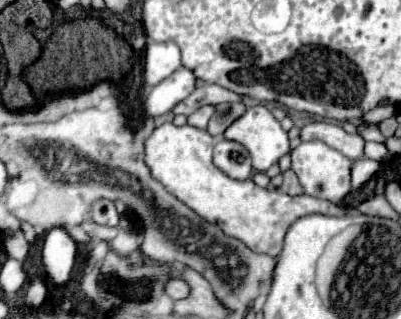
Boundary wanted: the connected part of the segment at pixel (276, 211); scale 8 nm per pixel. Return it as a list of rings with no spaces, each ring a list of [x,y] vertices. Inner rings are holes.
[[[165,122],[157,126],[153,134],[147,138],[145,162],[151,170],[151,176],[157,178],[173,196],[177,196],[203,220],[217,224],[227,236],[241,240],[253,252],[279,256],[289,226],[303,216],[343,216],[343,208],[335,206],[329,200],[313,198],[307,194],[293,198],[279,190],[259,188],[257,184],[253,184],[253,180],[241,182],[229,178],[211,162],[211,148],[215,146],[215,142],[215,136],[195,126],[175,126],[171,122]]]

